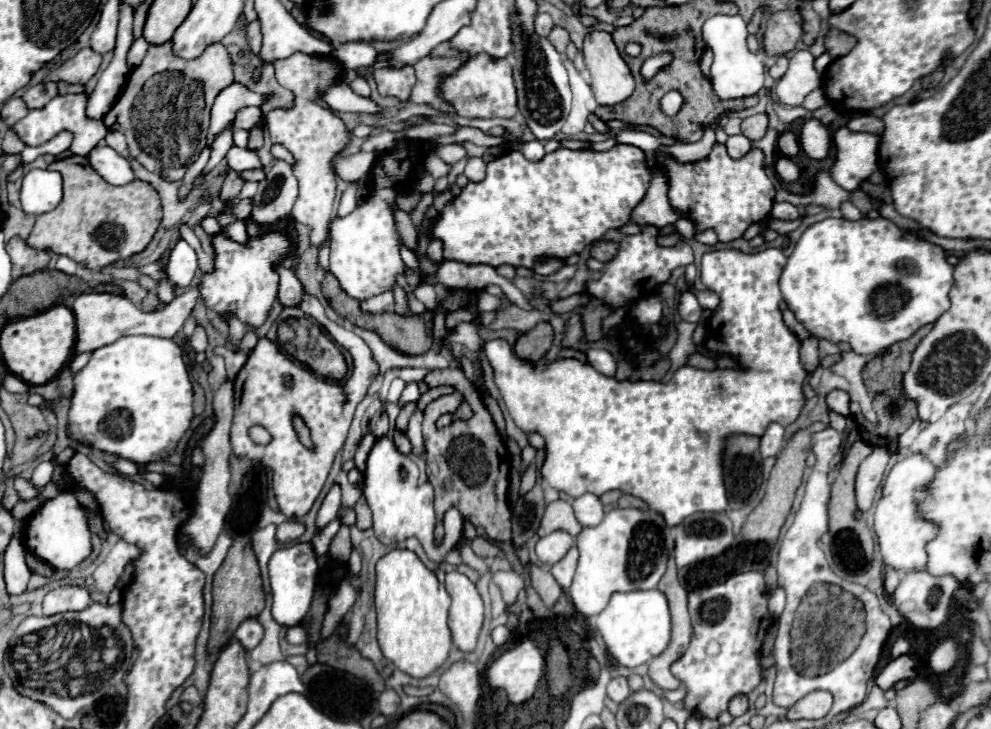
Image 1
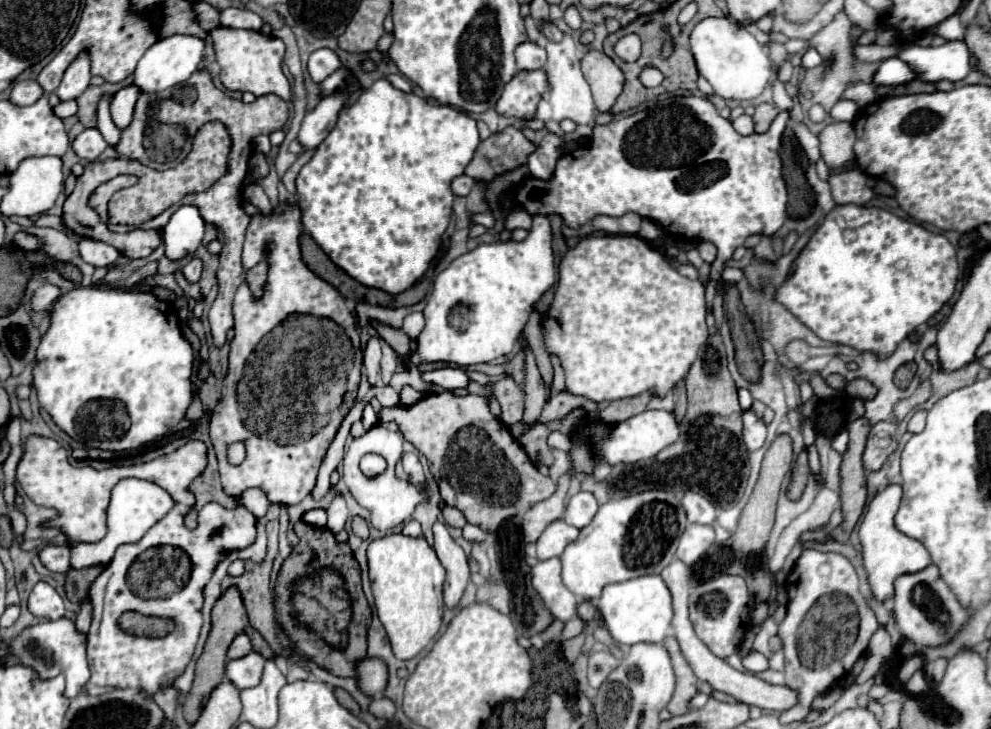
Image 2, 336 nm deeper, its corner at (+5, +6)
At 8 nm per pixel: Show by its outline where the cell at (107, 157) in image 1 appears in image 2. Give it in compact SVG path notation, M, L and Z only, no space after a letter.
M85 129L83 133L79 133L73 141L73 151L81 157L81 159L87 159L87 161L95 161L103 149L107 147L105 139L101 137L99 129Z

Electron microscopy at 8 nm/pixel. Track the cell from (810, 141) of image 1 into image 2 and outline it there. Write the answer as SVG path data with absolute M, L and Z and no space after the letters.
M831 123L819 135L821 157L829 169L841 169L855 159L855 131L851 123Z

